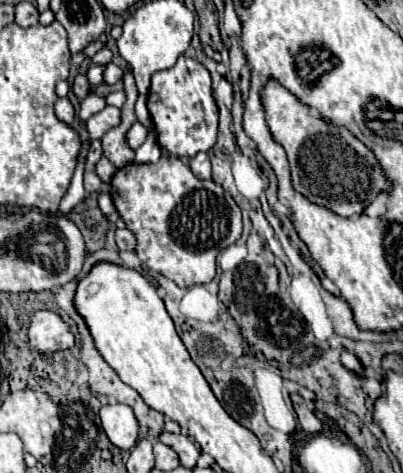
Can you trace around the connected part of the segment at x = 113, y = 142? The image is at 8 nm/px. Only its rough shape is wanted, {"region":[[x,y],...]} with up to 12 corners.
{"region":[[123,75],[127,99],[123,119],[103,137],[103,155],[117,157],[117,169],[133,163],[125,135],[137,121],[133,75]]}

